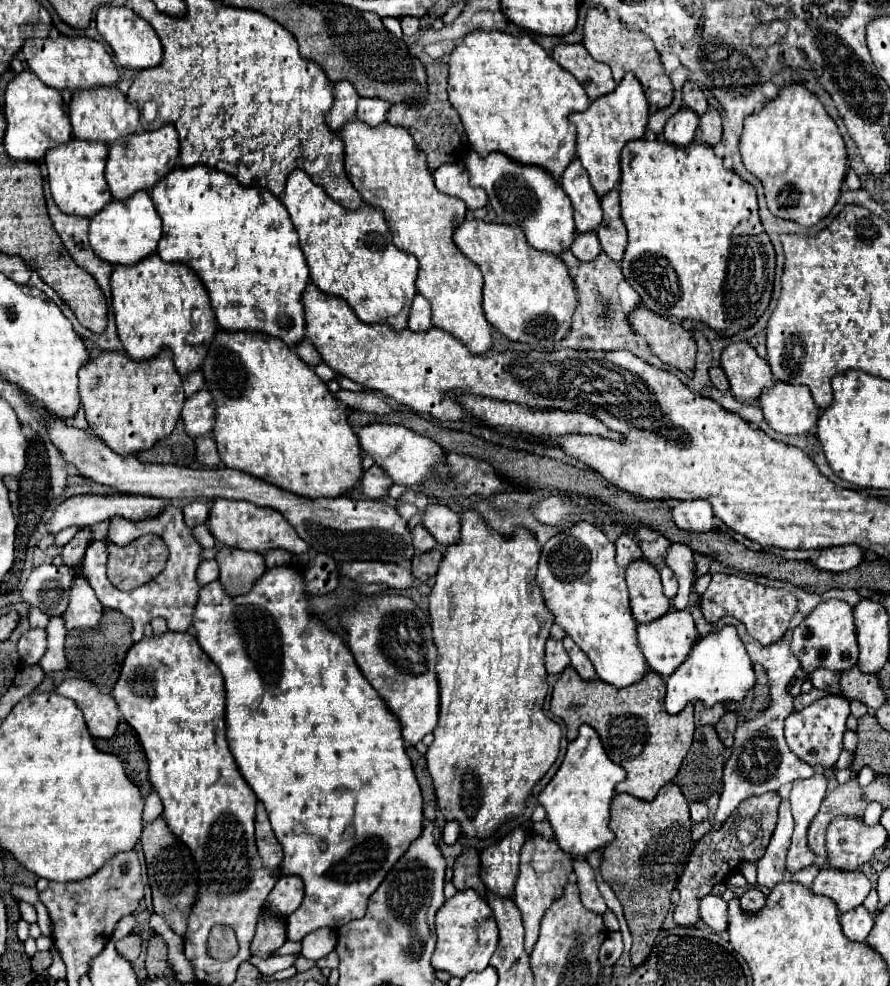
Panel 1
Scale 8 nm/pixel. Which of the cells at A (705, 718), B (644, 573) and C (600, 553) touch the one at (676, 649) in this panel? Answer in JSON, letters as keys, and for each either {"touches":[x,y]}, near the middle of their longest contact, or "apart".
{"A":"apart","B":{"touches":[654,619]},"C":{"touches":[640,648]}}

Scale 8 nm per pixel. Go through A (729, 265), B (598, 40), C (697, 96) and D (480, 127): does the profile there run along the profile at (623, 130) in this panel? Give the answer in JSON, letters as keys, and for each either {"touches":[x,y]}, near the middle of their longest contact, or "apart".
{"A":{"touches":[620,158]},"B":{"touches":[640,84]},"C":"apart","D":{"touches":[575,126]}}

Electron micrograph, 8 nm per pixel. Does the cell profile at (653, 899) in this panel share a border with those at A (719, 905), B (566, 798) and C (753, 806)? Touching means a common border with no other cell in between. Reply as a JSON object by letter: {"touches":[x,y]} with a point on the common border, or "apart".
{"A":"apart","B":{"touches":[609,822]},"C":{"touches":[684,865]}}

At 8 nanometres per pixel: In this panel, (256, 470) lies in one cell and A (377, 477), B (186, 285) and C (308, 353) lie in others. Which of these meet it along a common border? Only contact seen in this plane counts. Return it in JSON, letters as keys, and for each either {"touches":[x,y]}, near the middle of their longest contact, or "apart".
{"A":{"touches":[360,481]},"B":{"touches":[207,348]},"C":{"touches":[301,359]}}

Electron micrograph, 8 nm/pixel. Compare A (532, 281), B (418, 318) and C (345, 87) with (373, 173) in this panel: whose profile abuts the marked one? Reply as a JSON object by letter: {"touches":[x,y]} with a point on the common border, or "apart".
{"A":{"touches":[480,272]},"B":{"touches":[430,307]},"C":{"touches":[344,123]}}

